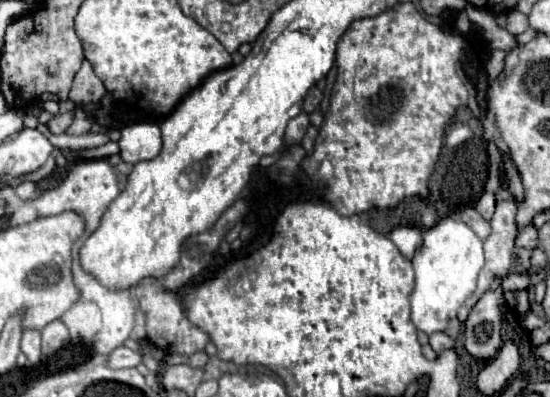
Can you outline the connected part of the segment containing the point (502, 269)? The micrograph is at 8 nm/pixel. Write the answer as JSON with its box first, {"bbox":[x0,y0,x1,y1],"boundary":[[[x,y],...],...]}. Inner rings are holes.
{"bbox":[474,200,516,298],"boundary":[[[504,200],[496,206],[496,212],[490,220],[490,236],[484,240],[484,254],[486,254],[486,266],[480,272],[478,290],[474,298],[480,298],[488,290],[496,290],[500,286],[500,278],[508,274],[510,268],[510,256],[514,248],[514,236],[516,236],[516,202]]]}

